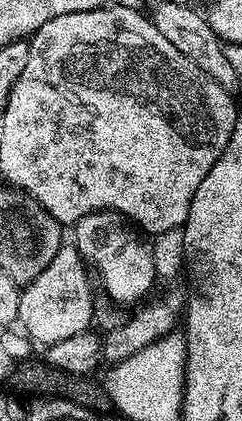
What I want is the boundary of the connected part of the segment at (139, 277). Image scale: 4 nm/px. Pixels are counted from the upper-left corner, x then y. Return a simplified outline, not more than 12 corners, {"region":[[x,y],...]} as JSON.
{"region":[[117,211],[73,224],[101,290],[138,305],[155,290],[151,244]]}

